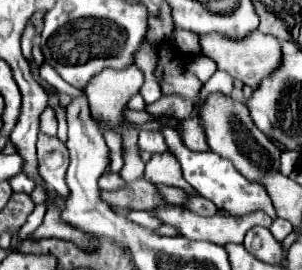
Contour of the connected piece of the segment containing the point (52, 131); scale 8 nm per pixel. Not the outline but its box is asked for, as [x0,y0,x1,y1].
[40,107,56,137]

